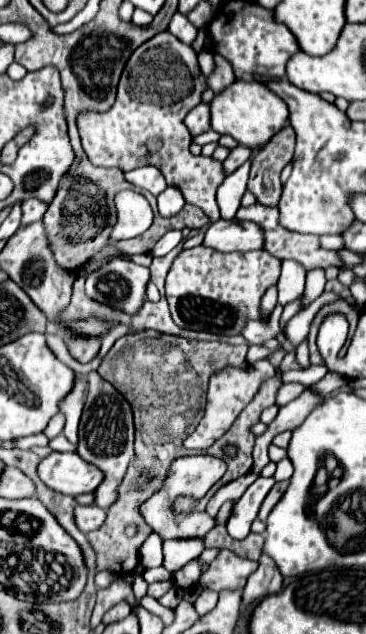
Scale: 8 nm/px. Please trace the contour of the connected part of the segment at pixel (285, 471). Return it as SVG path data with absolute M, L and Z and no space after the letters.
M285 457L285 459L281 459L279 463L277 463L277 471L275 471L275 481L283 481L283 479L289 479L293 475L293 465L291 465L291 461Z

